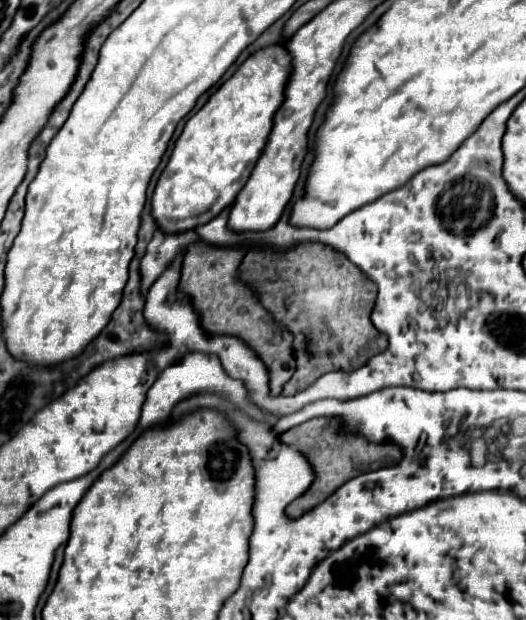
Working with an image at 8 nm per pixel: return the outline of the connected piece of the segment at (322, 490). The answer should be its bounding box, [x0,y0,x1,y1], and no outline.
[279,417,401,519]

